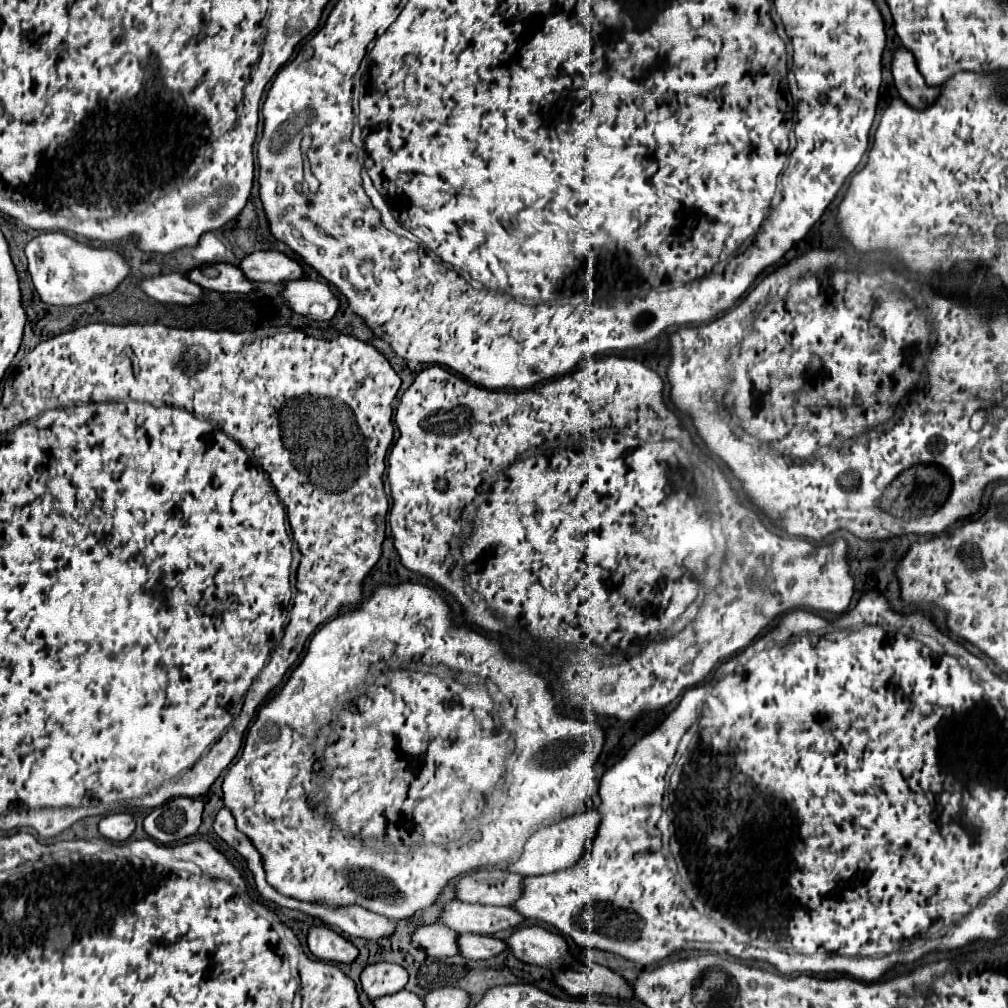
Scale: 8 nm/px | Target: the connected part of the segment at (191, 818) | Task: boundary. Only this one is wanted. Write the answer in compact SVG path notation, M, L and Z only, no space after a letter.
M172 798L154 808L146 820L144 830L160 844L170 844L196 834L202 820L204 802L200 798Z

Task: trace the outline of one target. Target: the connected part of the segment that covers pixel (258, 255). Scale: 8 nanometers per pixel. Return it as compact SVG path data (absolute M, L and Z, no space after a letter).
M252 252L240 264L242 272L252 282L292 282L304 278L302 266L282 252Z

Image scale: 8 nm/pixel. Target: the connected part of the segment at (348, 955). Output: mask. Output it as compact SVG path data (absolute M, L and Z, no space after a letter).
M312 926L308 934L308 948L314 956L328 962L342 962L352 964L358 956L358 948L330 930L328 926Z

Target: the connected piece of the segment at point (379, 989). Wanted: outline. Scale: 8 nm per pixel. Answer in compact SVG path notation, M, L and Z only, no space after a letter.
M392 962L370 964L362 970L362 990L370 1000L396 994L408 982L408 972Z

